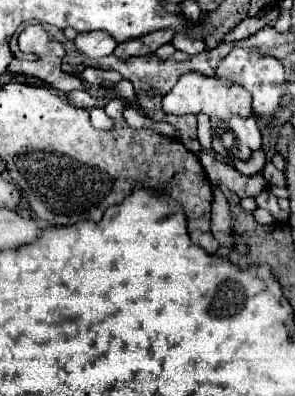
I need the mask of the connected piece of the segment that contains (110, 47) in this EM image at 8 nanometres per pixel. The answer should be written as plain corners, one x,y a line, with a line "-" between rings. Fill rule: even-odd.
92,31
92,33
80,33
74,39
74,45
88,57
98,59
104,55
112,55
112,51
116,49
116,41
114,37
110,37
106,31

